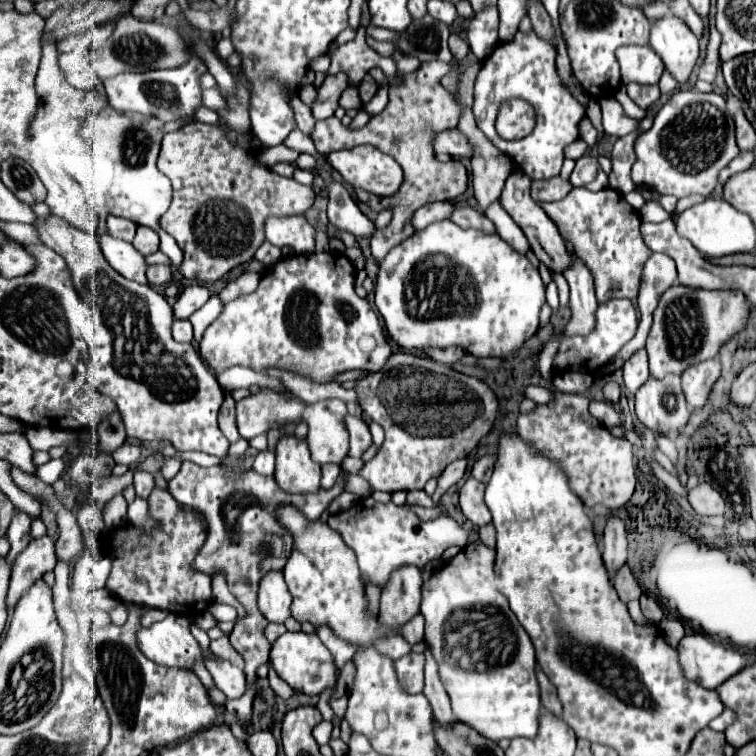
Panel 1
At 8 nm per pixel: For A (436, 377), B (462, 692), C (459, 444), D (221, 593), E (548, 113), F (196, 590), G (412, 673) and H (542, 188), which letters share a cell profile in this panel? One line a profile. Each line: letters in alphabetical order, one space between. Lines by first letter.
A C
B
D
E
F
G
H

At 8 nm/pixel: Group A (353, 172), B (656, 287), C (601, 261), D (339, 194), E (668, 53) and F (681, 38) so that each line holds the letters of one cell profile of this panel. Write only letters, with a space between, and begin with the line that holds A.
A
B
C
D
E F

